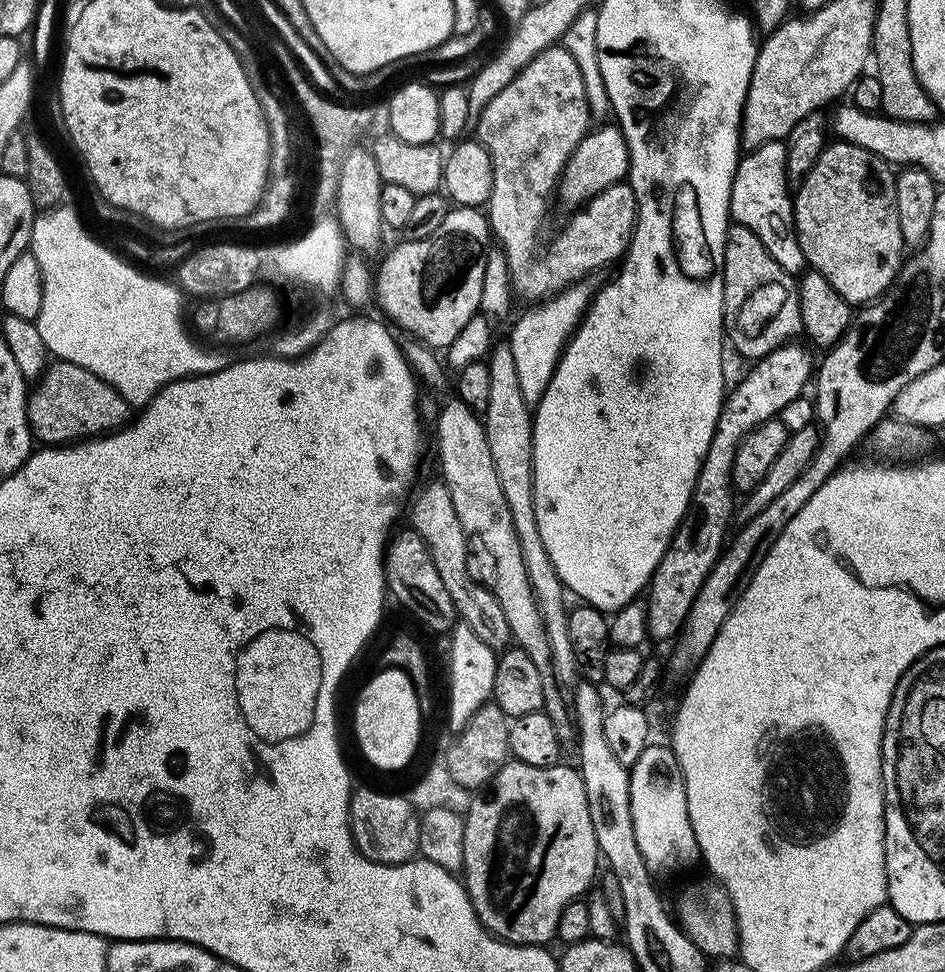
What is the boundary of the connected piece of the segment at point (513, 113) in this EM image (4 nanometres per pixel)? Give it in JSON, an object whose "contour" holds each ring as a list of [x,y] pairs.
{"contour":[[[553,46],[542,50],[504,90],[494,94],[494,98],[490,98],[488,105],[474,120],[475,139],[480,141],[486,154],[490,154],[492,167],[492,189],[486,205],[490,232],[495,239],[496,236],[500,239],[498,244],[511,272],[511,291],[517,297],[520,295],[524,300],[532,300],[528,302],[543,302],[569,284],[583,281],[590,272],[607,264],[615,265],[627,252],[628,243],[632,240],[638,201],[632,193],[632,185],[621,182],[602,190],[579,210],[573,211],[568,225],[549,242],[544,256],[536,256],[540,248],[540,227],[548,212],[548,195],[553,195],[568,158],[589,133],[588,119],[588,99],[578,62],[574,62],[567,48]]]}

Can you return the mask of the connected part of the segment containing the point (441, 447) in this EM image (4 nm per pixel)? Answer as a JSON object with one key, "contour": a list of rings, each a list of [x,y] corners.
{"contour":[[[451,398],[440,408],[436,416],[436,456],[440,459],[439,479],[447,486],[450,502],[454,502],[454,514],[458,514],[458,522],[462,522],[462,530],[468,539],[469,553],[480,563],[484,571],[483,583],[488,591],[494,594],[498,606],[502,606],[502,614],[506,614],[506,626],[510,626],[510,634],[515,647],[526,650],[527,656],[533,660],[538,669],[538,678],[542,678],[544,691],[544,707],[542,711],[554,724],[554,730],[562,742],[568,742],[574,736],[574,718],[570,713],[570,704],[563,696],[562,685],[556,681],[552,669],[550,654],[550,638],[546,638],[546,626],[542,622],[542,614],[538,610],[538,602],[534,598],[534,590],[530,586],[530,578],[526,575],[526,566],[522,563],[522,550],[518,546],[518,534],[514,534],[514,520],[510,518],[510,506],[506,506],[506,494],[502,494],[502,485],[498,482],[498,470],[494,470],[494,458],[490,458],[490,446],[486,442],[484,421],[477,413],[472,412],[459,398]]]}

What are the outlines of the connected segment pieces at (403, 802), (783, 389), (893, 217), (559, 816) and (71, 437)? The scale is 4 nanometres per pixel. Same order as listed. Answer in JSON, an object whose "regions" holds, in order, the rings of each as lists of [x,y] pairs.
{"regions":[[[[357,787],[348,802],[348,821],[356,849],[370,862],[375,864],[402,864],[413,859],[419,853],[419,826],[418,811],[408,801],[407,795],[395,796],[392,792],[379,792],[376,788]]],[[[800,342],[780,344],[778,350],[770,350],[770,354],[755,361],[751,365],[752,369],[733,388],[731,385],[730,391],[725,395],[724,404],[718,414],[718,422],[714,426],[714,434],[710,438],[710,446],[706,450],[704,461],[698,470],[698,478],[694,482],[694,490],[690,494],[690,506],[686,510],[682,522],[676,527],[676,533],[672,535],[672,541],[666,554],[662,554],[662,562],[658,562],[652,579],[648,581],[646,589],[648,635],[653,641],[655,639],[670,639],[669,641],[671,641],[673,638],[679,637],[692,609],[694,598],[698,598],[706,578],[716,564],[716,559],[720,557],[726,547],[726,541],[730,536],[728,527],[732,524],[732,511],[735,508],[737,511],[738,508],[738,500],[735,500],[737,497],[734,495],[732,486],[732,470],[734,468],[734,454],[738,452],[742,438],[746,438],[746,434],[750,434],[750,430],[754,430],[762,422],[777,419],[783,408],[790,406],[790,402],[799,400],[805,395],[804,387],[807,384],[809,387],[810,381],[813,379],[814,360],[812,364],[811,354],[802,345],[796,343]]],[[[829,142],[825,144],[822,154],[818,154],[818,162],[814,162],[814,166],[810,166],[806,178],[799,181],[797,188],[800,189],[795,189],[794,199],[792,201],[794,226],[796,227],[798,246],[802,246],[802,254],[804,255],[807,267],[822,273],[830,282],[830,286],[834,286],[834,290],[838,290],[838,294],[842,294],[842,298],[847,304],[863,306],[872,303],[873,300],[880,299],[896,283],[900,274],[900,266],[906,259],[906,253],[904,253],[906,251],[906,245],[902,238],[902,230],[898,226],[896,176],[894,175],[893,169],[882,158],[870,154],[870,150],[862,150],[862,146],[854,146],[853,144],[845,144],[843,142]]],[[[509,759],[491,782],[473,795],[468,812],[462,816],[462,883],[480,925],[507,944],[547,945],[547,940],[556,935],[562,910],[570,902],[581,899],[598,876],[598,849],[586,802],[586,786],[579,771],[575,767],[567,768],[566,764],[526,766],[526,762]]],[[[65,360],[49,363],[28,394],[28,425],[32,427],[33,437],[44,446],[71,446],[79,444],[82,440],[119,432],[129,423],[128,411],[130,411],[128,401],[122,394],[118,394],[118,390],[114,390],[114,386],[102,382],[98,374],[90,374],[90,370],[82,366],[74,366],[74,362]]]]}

